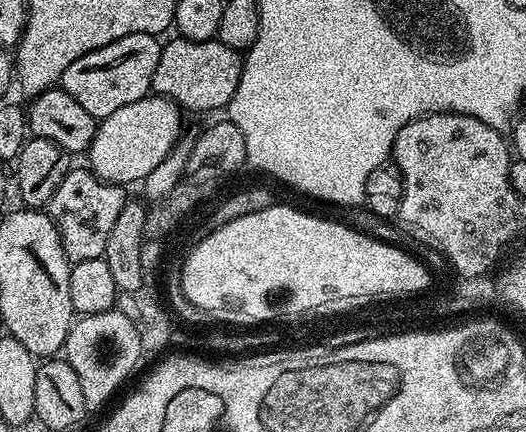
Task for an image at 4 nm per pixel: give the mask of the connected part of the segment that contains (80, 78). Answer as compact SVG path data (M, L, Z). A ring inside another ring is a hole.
M129 33L129 37L121 37L121 41L113 41L109 45L101 45L101 49L93 49L93 53L85 53L85 57L77 57L69 69L65 69L61 86L64 91L85 109L97 121L108 119L117 109L125 109L125 105L133 105L133 101L144 99L151 91L153 73L157 73L160 40L149 33Z

